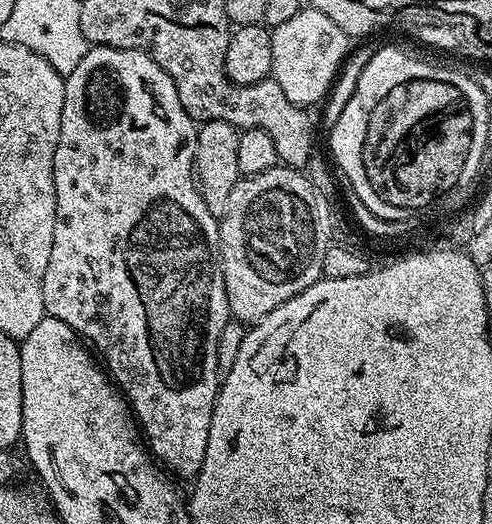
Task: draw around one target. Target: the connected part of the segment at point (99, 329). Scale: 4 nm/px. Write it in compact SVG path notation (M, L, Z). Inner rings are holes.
M92 46L85 57L81 57L77 69L65 76L63 88L65 105L61 109L61 137L57 141L57 153L53 153L55 228L53 250L49 252L49 265L45 269L45 312L57 317L57 321L65 321L65 325L73 328L94 348L110 378L125 396L152 456L168 472L176 471L181 478L191 481L198 475L205 461L205 445L209 445L209 421L213 417L221 382L217 365L217 341L231 314L225 297L223 270L219 264L219 221L213 213L209 213L209 205L205 205L195 177L199 127L189 117L189 113L185 113L181 97L177 97L177 85L173 85L173 77L169 77L169 73L165 73L165 69L153 61L150 53L137 47Z

